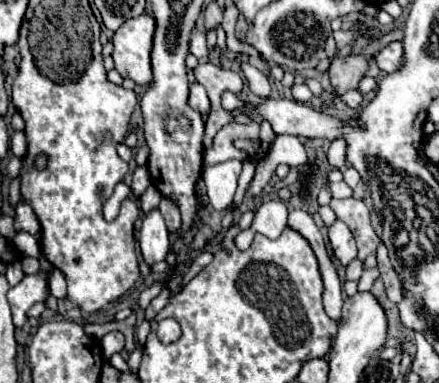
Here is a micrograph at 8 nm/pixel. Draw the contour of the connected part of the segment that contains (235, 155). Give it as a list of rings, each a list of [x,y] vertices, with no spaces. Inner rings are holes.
[[[227,123],[223,129],[213,139],[213,145],[205,151],[202,168],[213,163],[229,161],[229,159],[239,159],[245,161],[247,153],[243,149],[233,147],[235,139],[249,139],[249,141],[259,141],[259,123]]]

